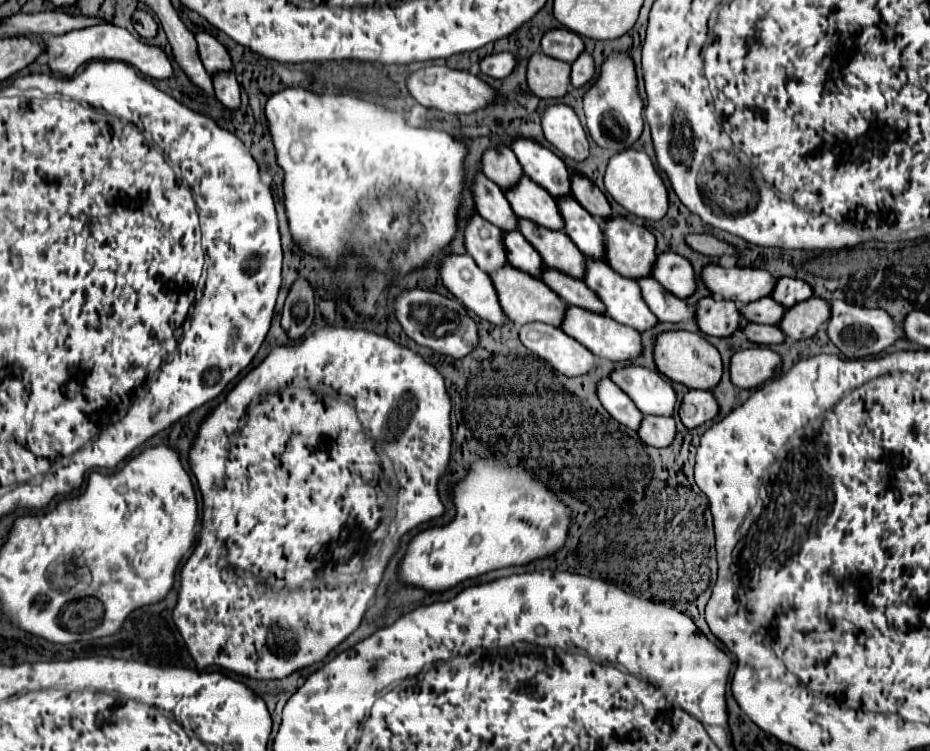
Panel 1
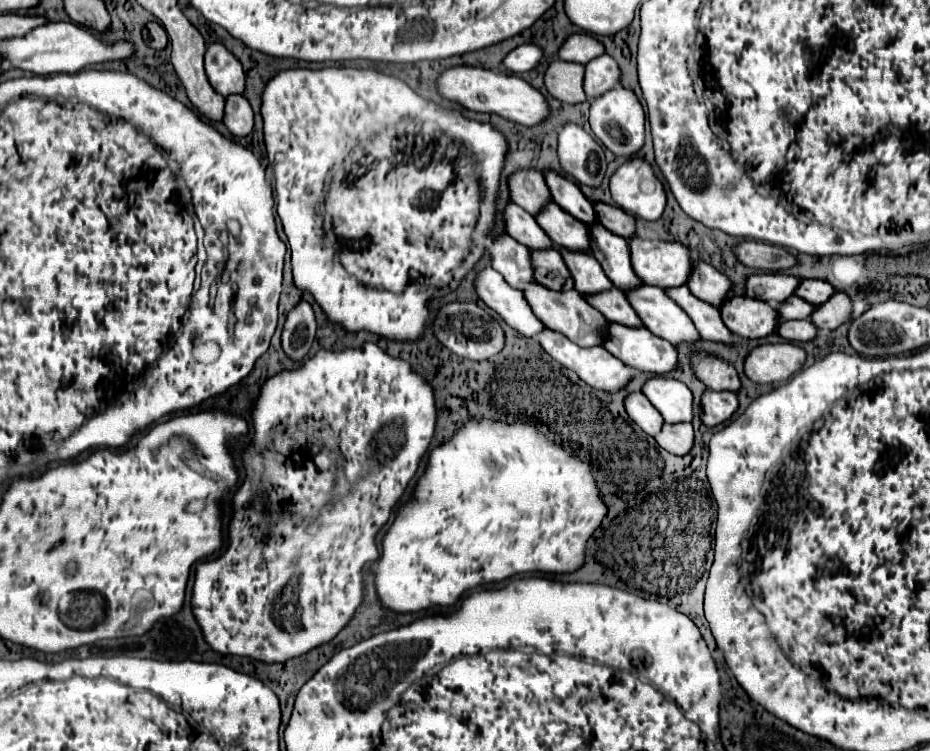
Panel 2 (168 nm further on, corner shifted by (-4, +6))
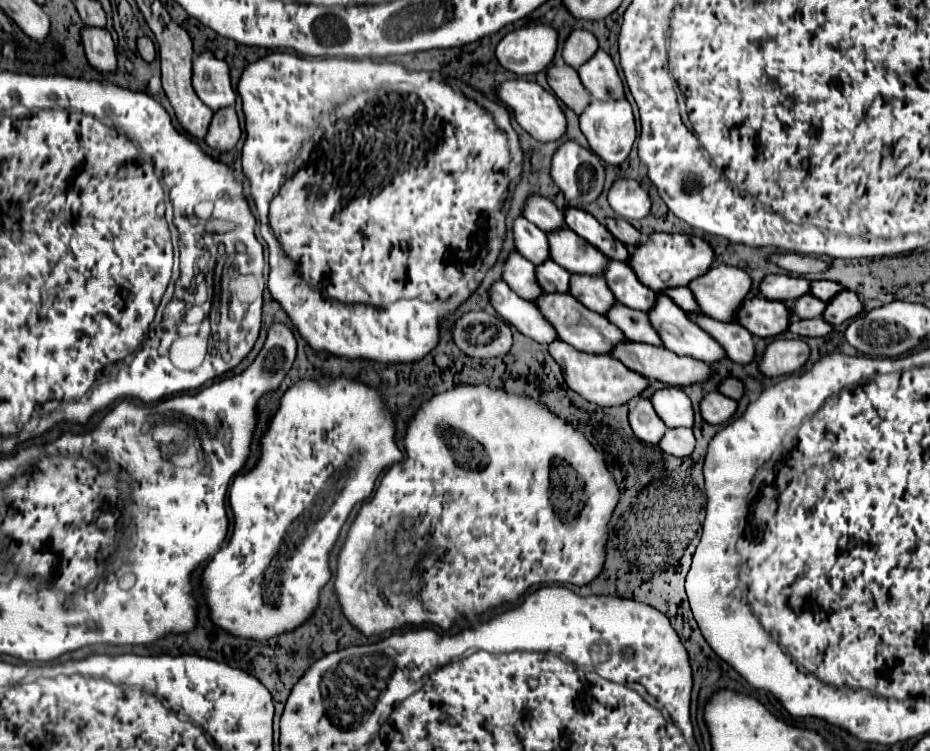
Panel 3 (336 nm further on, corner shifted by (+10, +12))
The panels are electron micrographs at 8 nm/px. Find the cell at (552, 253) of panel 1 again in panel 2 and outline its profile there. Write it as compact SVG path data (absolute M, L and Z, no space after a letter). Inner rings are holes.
M563 252L565 264L571 270L575 280L575 290L583 296L593 296L605 290L611 290L613 284L601 270L599 262L593 256L579 256L579 252Z

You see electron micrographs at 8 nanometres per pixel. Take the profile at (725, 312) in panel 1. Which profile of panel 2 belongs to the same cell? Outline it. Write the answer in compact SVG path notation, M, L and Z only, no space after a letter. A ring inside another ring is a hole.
M735 296L721 310L723 322L743 338L765 338L777 332L779 312L763 300Z

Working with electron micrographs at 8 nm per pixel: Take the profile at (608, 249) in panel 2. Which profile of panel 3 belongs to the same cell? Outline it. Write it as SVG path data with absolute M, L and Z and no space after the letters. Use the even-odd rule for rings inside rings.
M609 262L609 266L605 266L605 280L617 302L629 308L647 312L655 302L655 292L641 284L625 262Z

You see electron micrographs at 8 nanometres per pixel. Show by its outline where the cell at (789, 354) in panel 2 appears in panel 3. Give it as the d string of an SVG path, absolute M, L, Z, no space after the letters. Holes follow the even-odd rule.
M775 340L761 356L759 372L767 378L799 370L809 358L809 346L803 340Z

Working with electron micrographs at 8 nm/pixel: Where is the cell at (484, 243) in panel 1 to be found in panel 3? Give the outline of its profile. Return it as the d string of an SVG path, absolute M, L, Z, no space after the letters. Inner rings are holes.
M511 250L503 264L503 280L517 292L521 298L531 300L543 294L535 278L535 266L517 250Z

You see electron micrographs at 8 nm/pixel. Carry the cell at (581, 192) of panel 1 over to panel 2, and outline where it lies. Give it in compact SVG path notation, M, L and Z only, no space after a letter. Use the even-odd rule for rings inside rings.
M603 202L595 204L595 214L599 216L599 222L613 234L623 236L625 240L633 238L637 234L637 226L635 226L635 218L627 212L623 212L617 206L609 206Z

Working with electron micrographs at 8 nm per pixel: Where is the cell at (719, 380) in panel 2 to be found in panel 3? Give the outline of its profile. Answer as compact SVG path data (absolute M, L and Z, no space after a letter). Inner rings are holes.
M723 378L721 384L719 384L719 392L733 398L733 400L739 400L743 396L743 384L737 380L737 378Z

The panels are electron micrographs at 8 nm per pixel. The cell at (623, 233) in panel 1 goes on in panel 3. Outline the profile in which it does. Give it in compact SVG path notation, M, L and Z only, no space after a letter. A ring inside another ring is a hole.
M651 234L647 242L639 242L629 258L629 266L637 274L637 278L649 286L651 290L667 290L677 286L687 286L693 278L705 274L713 264L713 250L711 246L699 236L687 234Z

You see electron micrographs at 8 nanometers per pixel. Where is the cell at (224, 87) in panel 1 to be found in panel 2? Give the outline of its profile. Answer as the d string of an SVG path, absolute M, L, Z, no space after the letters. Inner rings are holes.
M229 96L227 98L223 124L227 126L231 136L245 138L253 132L253 110L243 96Z

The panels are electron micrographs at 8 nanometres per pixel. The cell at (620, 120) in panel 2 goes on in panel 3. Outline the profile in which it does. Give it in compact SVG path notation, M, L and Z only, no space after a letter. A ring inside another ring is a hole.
M625 98L609 100L609 102L591 100L589 106L585 108L585 112L579 116L579 126L581 126L581 132L585 134L591 150L607 164L621 164L629 156L631 146L635 142L635 120L633 120L631 106Z

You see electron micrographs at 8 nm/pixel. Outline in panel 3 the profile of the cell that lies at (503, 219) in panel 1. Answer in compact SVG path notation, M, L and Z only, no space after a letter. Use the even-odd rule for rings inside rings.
M523 216L515 218L513 222L513 240L515 240L515 248L535 266L549 258L549 246L547 246L545 232L537 230L537 226L533 226Z

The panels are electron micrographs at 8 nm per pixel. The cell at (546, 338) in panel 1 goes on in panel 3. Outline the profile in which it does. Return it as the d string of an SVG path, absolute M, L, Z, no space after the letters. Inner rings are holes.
M557 340L553 344L547 346L549 354L553 356L555 362L559 362L565 382L571 390L575 390L577 394L581 394L585 400L599 404L599 406L619 406L625 404L629 400L633 400L635 396L639 396L645 388L647 388L647 378L625 368L619 360L611 358L609 354L587 354L587 352L579 352L577 348L565 344L563 340Z

